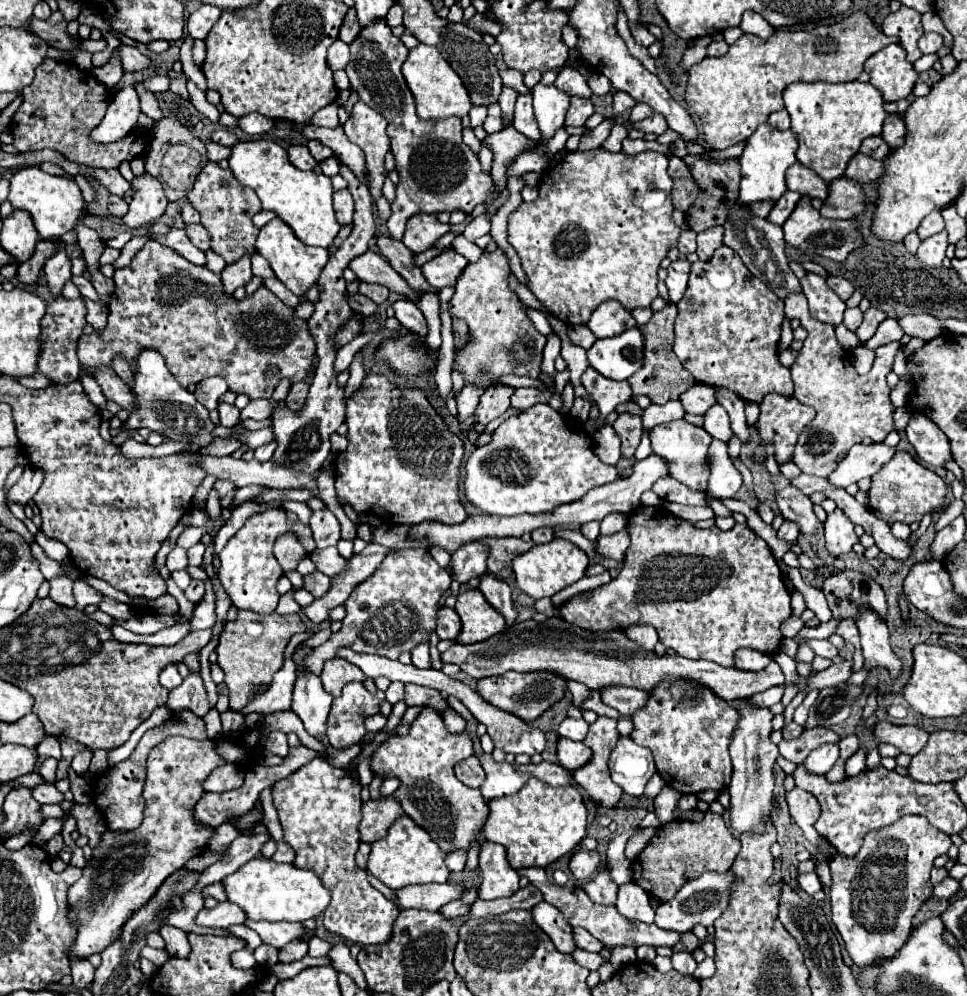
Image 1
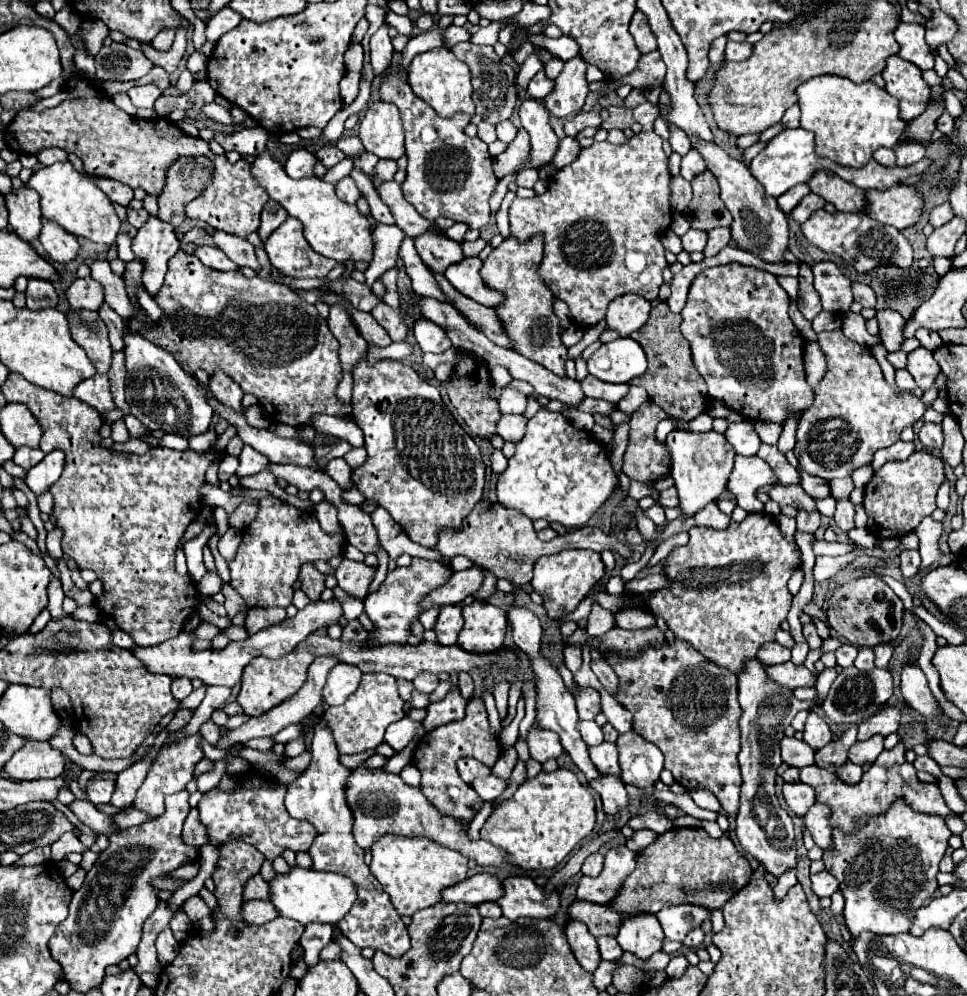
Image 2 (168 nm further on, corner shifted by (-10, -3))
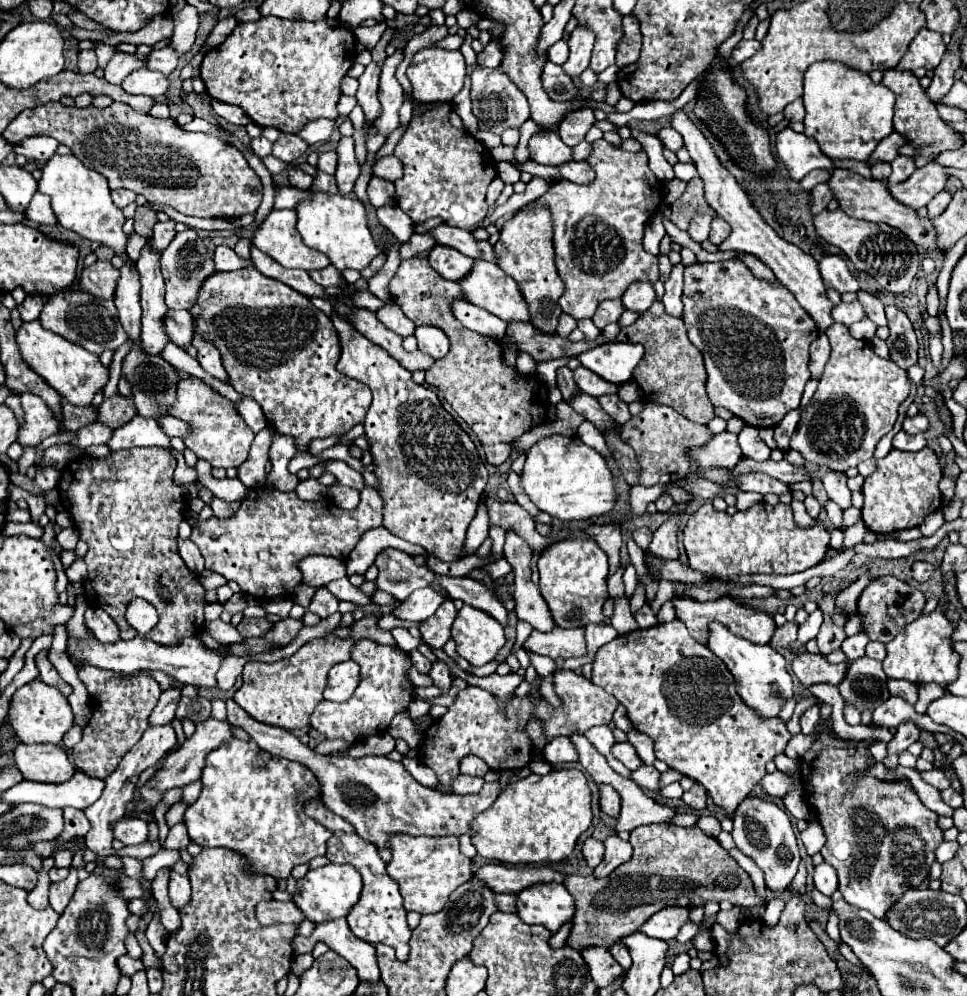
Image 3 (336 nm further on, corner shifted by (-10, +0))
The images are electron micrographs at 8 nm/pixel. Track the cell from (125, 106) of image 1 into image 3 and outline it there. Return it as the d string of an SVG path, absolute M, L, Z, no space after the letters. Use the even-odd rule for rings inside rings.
M142 66L126 76L126 80L122 82L122 88L128 94L144 94L144 96L156 98L156 96L166 94L166 90L170 88L170 80L162 72Z

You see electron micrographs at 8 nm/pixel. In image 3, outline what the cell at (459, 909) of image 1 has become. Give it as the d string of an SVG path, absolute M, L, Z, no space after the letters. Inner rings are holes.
M496 894L496 902L502 912L516 912L516 896L514 894Z

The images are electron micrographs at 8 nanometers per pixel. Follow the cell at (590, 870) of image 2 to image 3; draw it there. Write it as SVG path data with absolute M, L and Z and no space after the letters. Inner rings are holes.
M586 838L584 846L582 846L582 854L584 854L588 866L596 868L604 858L604 844L600 840L596 840L596 838Z

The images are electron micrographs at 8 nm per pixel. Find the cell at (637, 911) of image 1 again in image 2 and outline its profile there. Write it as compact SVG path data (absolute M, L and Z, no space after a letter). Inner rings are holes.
M630 913L624 917L620 933L616 937L618 945L624 951L638 955L640 959L648 959L652 953L662 949L662 927L654 913Z

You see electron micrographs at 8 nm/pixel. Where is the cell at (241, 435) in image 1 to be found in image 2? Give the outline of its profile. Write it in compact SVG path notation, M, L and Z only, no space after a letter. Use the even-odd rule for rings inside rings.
M118 419L118 421L112 423L112 439L114 439L116 443L126 443L126 441L130 441L130 433L128 433L128 429L126 429L126 425L124 425L122 419Z

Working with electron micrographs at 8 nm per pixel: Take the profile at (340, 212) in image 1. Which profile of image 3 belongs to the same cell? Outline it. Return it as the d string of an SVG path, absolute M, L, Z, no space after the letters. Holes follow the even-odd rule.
M342 136L336 148L338 154L338 170L336 170L336 184L342 194L350 194L354 188L354 182L360 174L360 164L354 154L354 140Z

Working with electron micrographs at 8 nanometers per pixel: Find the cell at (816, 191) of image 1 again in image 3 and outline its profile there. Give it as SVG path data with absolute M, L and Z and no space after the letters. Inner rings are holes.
M834 170L832 178L828 180L832 192L834 192L834 198L840 202L840 208L850 214L852 218L862 218L862 220L870 220L870 222L884 222L884 224L890 224L898 230L902 230L916 246L922 246L924 250L932 252L932 250L942 250L938 246L938 236L936 236L936 230L934 230L934 224L932 220L926 216L926 218L920 218L916 214L916 210L910 210L908 206L902 206L900 202L896 202L890 192L888 192L888 186L884 186L884 182L880 180L872 180L872 178L864 178L856 172L850 172L850 170Z

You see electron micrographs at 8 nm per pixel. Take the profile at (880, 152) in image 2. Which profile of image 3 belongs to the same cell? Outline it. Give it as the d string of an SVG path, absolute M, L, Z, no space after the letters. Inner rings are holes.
M876 162L874 166L870 166L870 172L872 172L874 180L886 180L890 176L892 168L888 162Z

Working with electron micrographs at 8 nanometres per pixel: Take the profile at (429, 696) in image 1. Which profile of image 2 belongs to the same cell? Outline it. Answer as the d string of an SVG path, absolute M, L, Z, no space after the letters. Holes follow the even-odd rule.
M422 673L422 675L418 675L416 679L414 679L414 687L420 691L420 693L426 693L426 695L430 695L436 687L438 687L438 677L436 675L430 675L430 673Z

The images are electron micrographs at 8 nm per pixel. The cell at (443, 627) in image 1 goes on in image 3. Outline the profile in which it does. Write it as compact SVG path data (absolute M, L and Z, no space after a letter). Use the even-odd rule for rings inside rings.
M452 600L442 602L442 606L436 610L436 614L418 626L422 640L430 648L436 648L436 650L442 648L450 640L450 626L452 626L454 618L456 618L456 608L454 608Z

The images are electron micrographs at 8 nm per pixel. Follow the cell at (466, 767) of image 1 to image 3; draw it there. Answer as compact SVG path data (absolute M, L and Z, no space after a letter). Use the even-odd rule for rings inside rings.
M466 756L460 762L460 772L462 774L470 774L470 776L484 776L488 772L488 766L484 760L480 760L478 756Z

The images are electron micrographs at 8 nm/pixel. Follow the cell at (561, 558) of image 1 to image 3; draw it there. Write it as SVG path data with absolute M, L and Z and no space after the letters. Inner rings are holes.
M564 538L550 544L538 558L538 572L540 592L560 628L584 628L590 622L602 624L606 620L602 606L608 600L608 556L592 538Z

